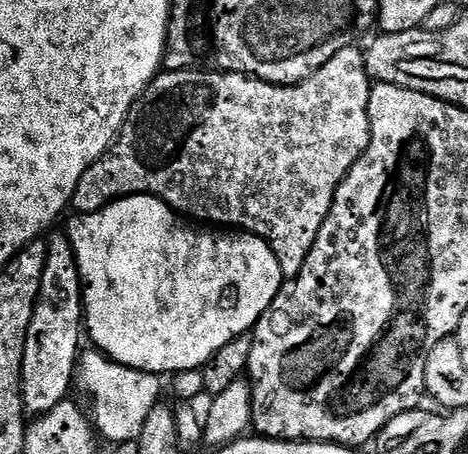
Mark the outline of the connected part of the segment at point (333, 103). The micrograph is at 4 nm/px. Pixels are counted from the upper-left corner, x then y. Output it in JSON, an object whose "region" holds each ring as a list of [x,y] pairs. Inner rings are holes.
{"region":[[[356,45],[348,46],[340,50],[335,56],[331,56],[331,60],[327,60],[327,64],[323,64],[323,68],[319,68],[315,71],[310,78],[305,78],[303,81],[297,83],[296,86],[275,86],[271,82],[265,82],[262,78],[250,78],[248,74],[226,74],[224,72],[210,72],[205,68],[194,68],[191,70],[170,70],[168,72],[162,72],[158,74],[157,81],[153,83],[145,92],[144,98],[140,99],[139,105],[136,107],[135,113],[132,115],[130,121],[126,122],[125,127],[121,129],[120,134],[117,136],[116,142],[110,146],[109,151],[102,156],[100,162],[97,162],[93,166],[87,168],[87,172],[83,172],[83,176],[79,180],[79,184],[75,188],[73,193],[73,201],[71,203],[72,209],[76,211],[78,215],[94,214],[99,212],[103,207],[111,205],[113,202],[118,202],[121,198],[130,198],[133,194],[153,194],[157,198],[161,198],[164,202],[170,206],[171,209],[177,211],[178,214],[184,216],[189,220],[196,220],[201,224],[209,224],[205,222],[218,222],[218,227],[221,228],[236,228],[238,231],[246,234],[255,234],[258,238],[261,238],[264,242],[269,243],[269,246],[273,250],[273,255],[279,260],[281,265],[281,273],[286,279],[297,278],[299,272],[303,268],[303,264],[307,260],[307,256],[311,252],[311,248],[315,244],[315,240],[319,236],[319,228],[323,228],[323,220],[327,220],[327,216],[331,212],[331,204],[333,203],[333,191],[337,189],[338,185],[345,179],[345,175],[348,174],[349,169],[352,168],[358,158],[365,153],[365,149],[369,146],[369,91],[371,89],[371,79],[369,71],[365,69],[365,56],[364,53]]]}

